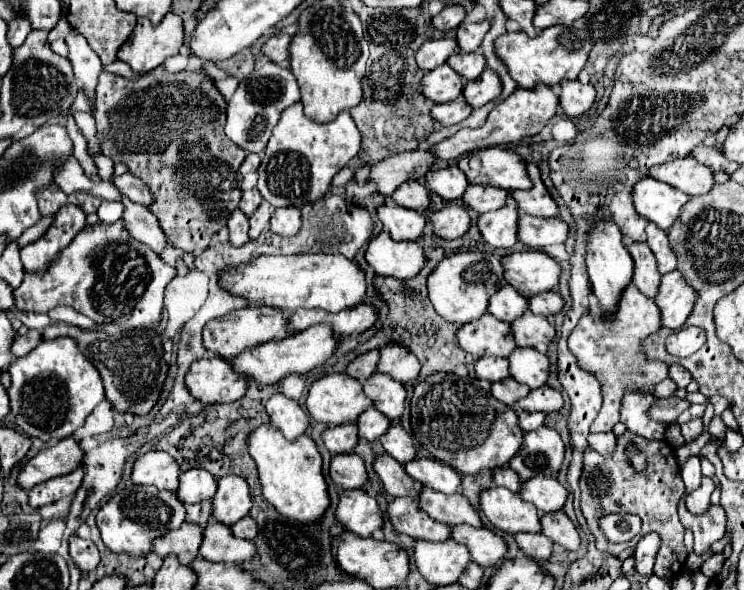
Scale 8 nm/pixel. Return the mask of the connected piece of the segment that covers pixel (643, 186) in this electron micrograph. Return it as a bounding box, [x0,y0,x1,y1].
[634,178,690,230]

